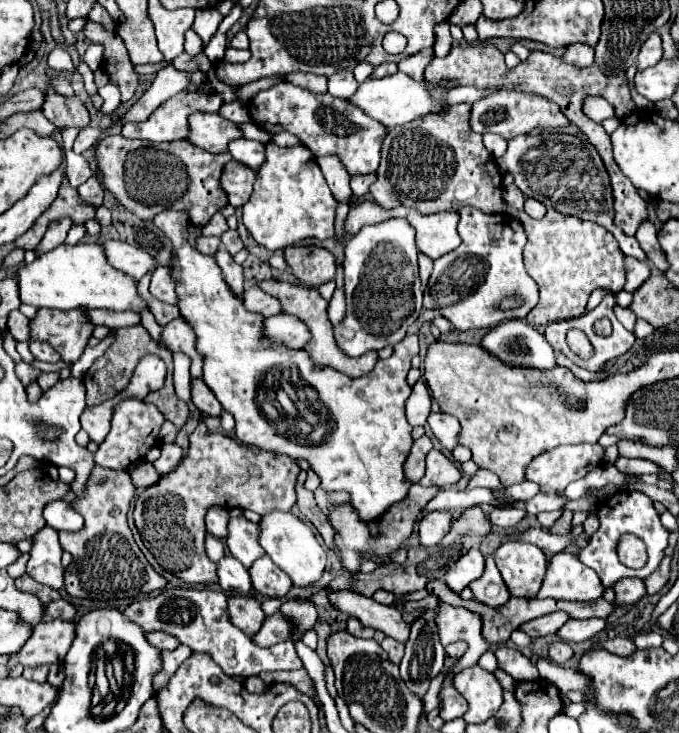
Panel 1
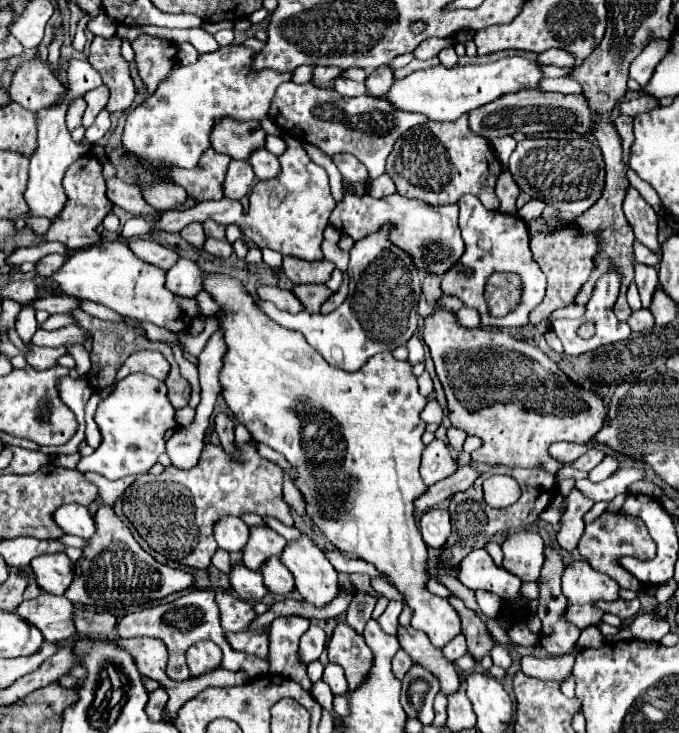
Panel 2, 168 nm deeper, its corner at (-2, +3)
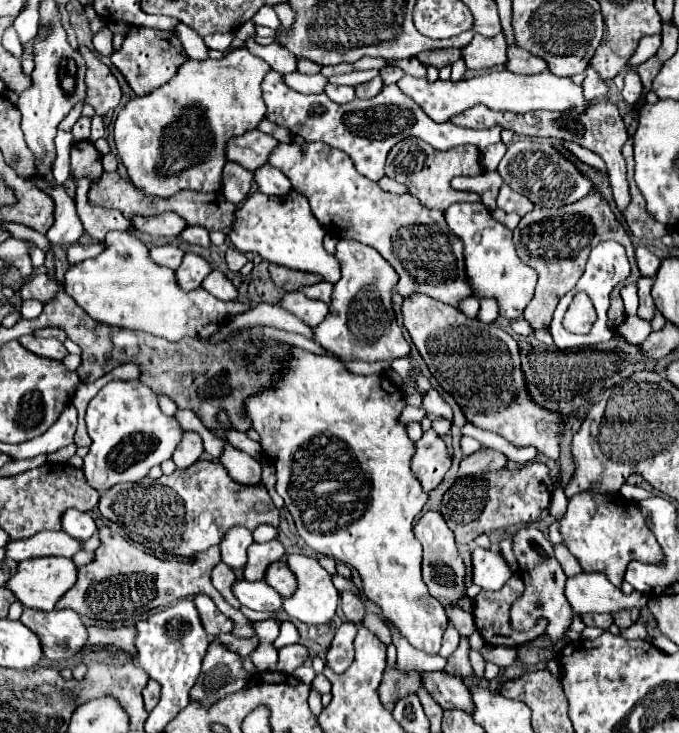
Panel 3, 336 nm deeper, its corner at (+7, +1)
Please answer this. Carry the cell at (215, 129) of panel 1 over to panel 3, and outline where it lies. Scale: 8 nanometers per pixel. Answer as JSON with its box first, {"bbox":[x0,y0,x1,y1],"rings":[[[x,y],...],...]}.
{"bbox":[226,129,278,171],"rings":[[[252,129],[252,131],[246,131],[244,135],[228,139],[226,159],[240,163],[248,171],[254,171],[268,161],[266,155],[274,149],[274,145],[278,145],[276,139],[272,139],[270,135],[258,129]]]}

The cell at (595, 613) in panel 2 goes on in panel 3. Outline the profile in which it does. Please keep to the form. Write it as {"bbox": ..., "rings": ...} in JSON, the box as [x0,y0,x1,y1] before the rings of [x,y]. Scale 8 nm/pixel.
{"bbox":[580,613,612,629],"rings":[[[586,613],[586,615],[580,615],[580,619],[584,621],[584,625],[602,627],[602,629],[608,629],[612,625],[612,615],[610,613]]]}

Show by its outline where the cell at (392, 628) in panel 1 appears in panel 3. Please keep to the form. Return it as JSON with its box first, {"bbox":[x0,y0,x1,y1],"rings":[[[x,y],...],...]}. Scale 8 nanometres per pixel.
{"bbox":[422,671,474,713],"rings":[[[446,671],[422,673],[422,687],[438,701],[442,709],[462,709],[466,713],[472,713],[474,709],[464,681]]]}

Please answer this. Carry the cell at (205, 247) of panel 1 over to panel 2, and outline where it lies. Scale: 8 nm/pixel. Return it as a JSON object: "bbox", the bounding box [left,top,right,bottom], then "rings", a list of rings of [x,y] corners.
{"bbox":[179,223,205,249],"rings":[[[189,223],[189,225],[183,227],[179,233],[183,235],[185,241],[189,241],[191,245],[195,245],[197,249],[203,249],[205,233],[203,233],[203,225],[201,225],[201,223]]]}

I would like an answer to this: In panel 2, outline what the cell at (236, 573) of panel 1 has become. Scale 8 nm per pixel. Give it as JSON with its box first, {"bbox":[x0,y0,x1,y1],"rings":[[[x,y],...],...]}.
{"bbox":[229,565,269,603],"rings":[[[233,565],[233,571],[229,573],[229,581],[231,581],[233,591],[249,603],[257,603],[269,593],[263,583],[261,573],[251,571],[245,565]]]}

